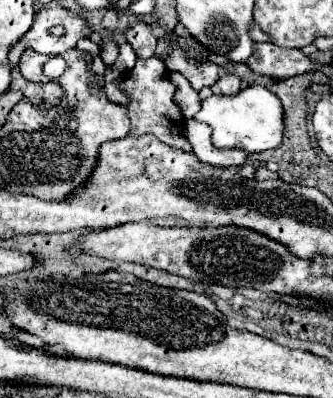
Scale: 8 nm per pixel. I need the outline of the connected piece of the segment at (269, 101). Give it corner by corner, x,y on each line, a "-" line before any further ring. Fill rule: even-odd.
248,86
236,96
214,94
202,100
200,112
194,116
200,122
212,126
212,142
218,148
240,148
244,152
272,150
282,142
284,132
284,108
280,98
264,86

